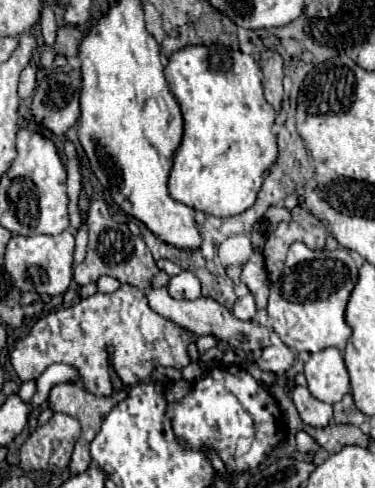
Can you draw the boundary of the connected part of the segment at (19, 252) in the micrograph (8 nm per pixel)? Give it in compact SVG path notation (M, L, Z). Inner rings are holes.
M68 230L58 236L12 236L6 246L4 262L22 292L36 290L38 294L58 296L64 294L72 282L72 254L74 236Z

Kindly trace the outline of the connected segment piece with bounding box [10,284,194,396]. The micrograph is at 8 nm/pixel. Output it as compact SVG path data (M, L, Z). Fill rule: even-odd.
M122 284L112 294L88 296L76 306L61 308L39 317L30 334L16 344L10 354L10 362L22 382L38 378L52 364L68 364L78 370L84 388L94 396L112 394L110 382L110 358L107 347L114 348L112 366L124 386L146 382L152 378L158 366L170 366L184 370L190 364L188 346L192 344L192 334L178 326L176 322L156 314L148 306L146 292ZM100 340L104 344L100 344Z

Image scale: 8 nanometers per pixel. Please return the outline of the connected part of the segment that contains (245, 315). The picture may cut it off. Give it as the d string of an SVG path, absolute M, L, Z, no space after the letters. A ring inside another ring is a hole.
M246 294L244 298L238 298L236 304L234 304L234 316L240 318L240 320L254 320L256 316L256 302L254 302L254 296L252 294Z

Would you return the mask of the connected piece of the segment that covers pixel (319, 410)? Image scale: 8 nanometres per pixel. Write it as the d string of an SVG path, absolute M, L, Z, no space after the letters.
M296 386L292 390L292 402L304 424L310 424L314 428L322 428L330 424L332 406L314 398L306 386Z

